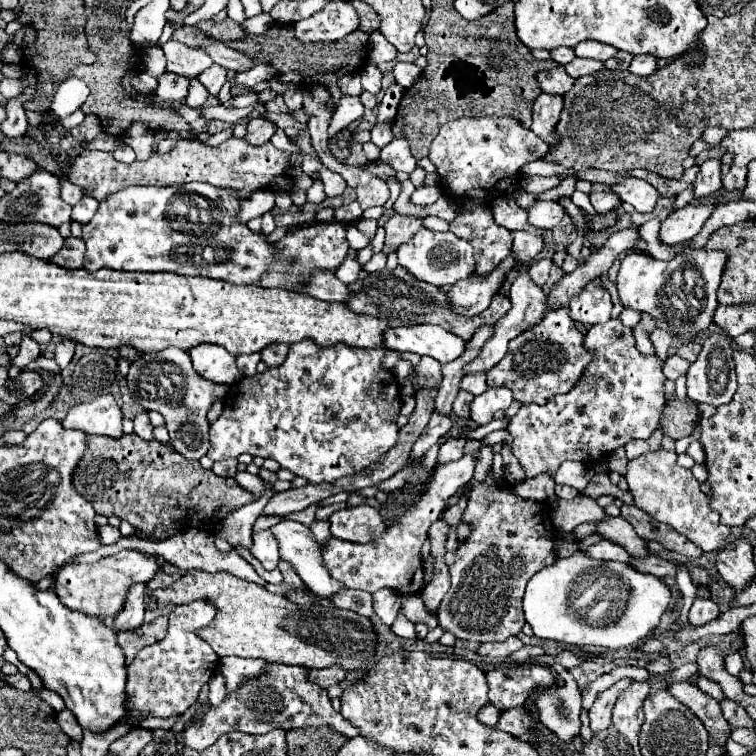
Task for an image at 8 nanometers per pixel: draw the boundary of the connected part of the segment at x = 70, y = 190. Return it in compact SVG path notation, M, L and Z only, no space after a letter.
M68 180L62 182L62 200L66 200L70 206L74 206L84 196L84 190Z

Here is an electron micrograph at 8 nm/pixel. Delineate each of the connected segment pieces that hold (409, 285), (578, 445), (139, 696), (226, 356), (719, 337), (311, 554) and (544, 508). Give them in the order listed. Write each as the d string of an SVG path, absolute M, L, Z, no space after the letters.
M398 266L394 270L380 270L378 274L372 274L372 286L370 288L362 288L358 292L352 292L350 298L346 300L346 306L354 312L362 312L362 314L370 314L374 318L386 320L388 326L414 326L414 324L438 324L442 328L446 328L448 332L460 336L462 340L470 340L474 330L480 324L494 324L498 322L508 310L510 310L510 300L504 294L496 294L492 298L492 304L478 316L460 316L456 310L450 310L450 300L446 298L448 294L444 290L440 290L434 284L422 282L418 278L414 278L404 266Z
M610 318L604 324L594 324L586 332L586 348L596 352L590 370L586 370L586 378L574 386L568 394L558 394L550 398L544 406L530 404L522 406L516 416L510 420L510 434L514 438L512 452L520 460L522 468L526 470L526 478L534 478L542 472L556 472L564 460L576 460L596 463L602 454L610 454L616 448L624 446L634 438L650 438L650 434L658 428L660 412L664 406L664 380L662 362L656 356L644 356L636 350L636 342L632 330L624 326L618 318Z
M194 600L190 604L180 604L170 612L168 634L158 644L150 644L138 652L132 664L126 666L126 712L132 718L150 718L150 716L174 716L184 714L198 698L200 688L204 686L206 674L216 672L218 654L198 636L198 630L210 626L218 614L218 608L206 600Z
M198 344L188 350L194 368L212 382L234 384L242 378L236 368L236 358L224 350L224 346L214 344Z
M722 330L708 332L696 362L690 364L690 368L686 372L688 374L688 396L692 400L706 402L706 404L712 404L712 406L728 404L732 400L732 396L736 394L736 388L738 388L732 352L734 352L734 340L728 334L724 334Z
M282 520L274 524L270 530L278 540L280 558L292 564L296 574L314 594L330 598L342 588L342 584L334 582L322 566L322 558L318 556L320 546L316 544L308 526L294 520Z
M488 470L484 482L470 488L470 498L462 516L462 524L470 528L470 536L462 542L462 546L458 546L456 562L450 566L452 586L440 602L438 624L460 640L480 640L480 644L502 642L510 636L520 634L522 626L526 624L522 612L522 594L528 580L538 570L550 566L556 560L556 528L552 524L552 506L548 502L520 498L510 486L498 484L494 480L494 472Z

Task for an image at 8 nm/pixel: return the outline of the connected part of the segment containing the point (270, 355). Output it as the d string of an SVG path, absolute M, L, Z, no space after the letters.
M270 344L266 346L266 350L262 350L262 362L266 362L266 366L280 366L288 350L290 350L290 344Z

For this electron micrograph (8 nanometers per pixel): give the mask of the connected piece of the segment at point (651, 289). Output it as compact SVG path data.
M684 250L672 260L658 260L648 254L630 252L622 260L618 272L618 294L626 308L648 312L656 318L658 328L672 330L676 338L690 340L694 334L708 330L714 310L718 308L718 286L726 268L728 256L722 250Z

